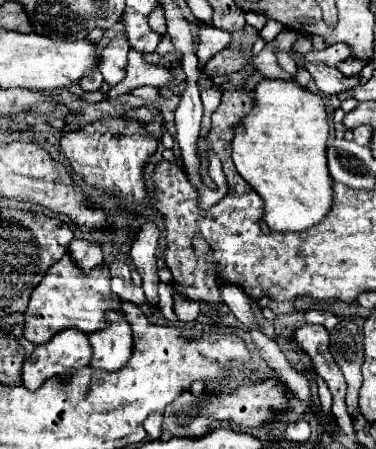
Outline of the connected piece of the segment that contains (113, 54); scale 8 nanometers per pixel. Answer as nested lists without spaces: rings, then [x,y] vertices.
[[[116,34],[116,38],[102,50],[100,54],[100,72],[104,80],[114,88],[126,76],[126,56],[128,56],[128,40],[124,34]]]

